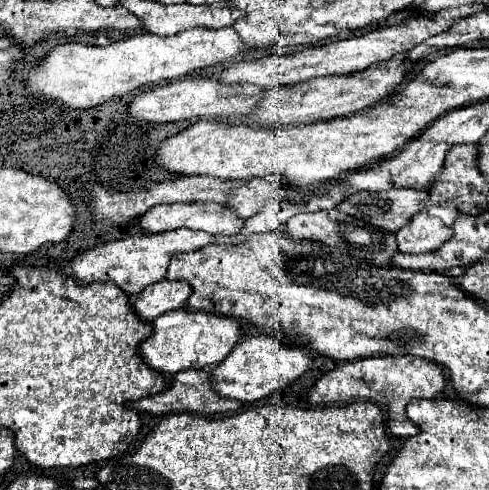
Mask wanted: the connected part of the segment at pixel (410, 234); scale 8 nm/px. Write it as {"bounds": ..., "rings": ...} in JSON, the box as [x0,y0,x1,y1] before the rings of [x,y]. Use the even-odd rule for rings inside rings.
{"bounds":[397,212,453,254],"rings":[[[419,212],[409,224],[405,224],[397,232],[399,252],[405,252],[405,254],[435,252],[451,236],[453,236],[453,230],[449,226],[441,224],[441,220],[437,220],[437,216],[429,216],[425,212]]]}

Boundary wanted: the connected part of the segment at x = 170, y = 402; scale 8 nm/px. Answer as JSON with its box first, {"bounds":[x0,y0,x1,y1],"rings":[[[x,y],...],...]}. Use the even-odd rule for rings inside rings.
{"bounds":[131,370,245,416],"rings":[[[185,370],[185,372],[177,372],[171,380],[171,386],[165,388],[159,394],[153,396],[145,396],[137,402],[131,404],[135,410],[139,412],[149,412],[149,414],[171,414],[171,412],[195,412],[195,414],[203,414],[203,416],[213,416],[213,414],[225,414],[225,412],[235,412],[241,410],[245,404],[237,404],[235,400],[221,400],[221,396],[217,396],[213,392],[213,386],[209,384],[209,372],[205,370]]]}

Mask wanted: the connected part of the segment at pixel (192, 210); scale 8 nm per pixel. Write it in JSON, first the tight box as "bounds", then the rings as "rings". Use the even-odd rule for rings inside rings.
{"bounds":[141,202,245,236],"rings":[[[205,202],[205,204],[159,204],[149,208],[141,218],[143,232],[163,232],[163,230],[205,230],[209,234],[231,236],[237,232],[245,220],[233,216],[229,208],[221,208],[221,204]]]}

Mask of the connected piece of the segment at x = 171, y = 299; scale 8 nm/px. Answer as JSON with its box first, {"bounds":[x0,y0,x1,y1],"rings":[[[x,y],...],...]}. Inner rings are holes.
{"bounds":[133,280,193,322],"rings":[[[161,280],[161,282],[145,288],[145,292],[137,294],[133,298],[133,308],[139,318],[153,322],[157,316],[161,316],[169,310],[185,308],[191,294],[193,294],[193,288],[187,282]]]}

